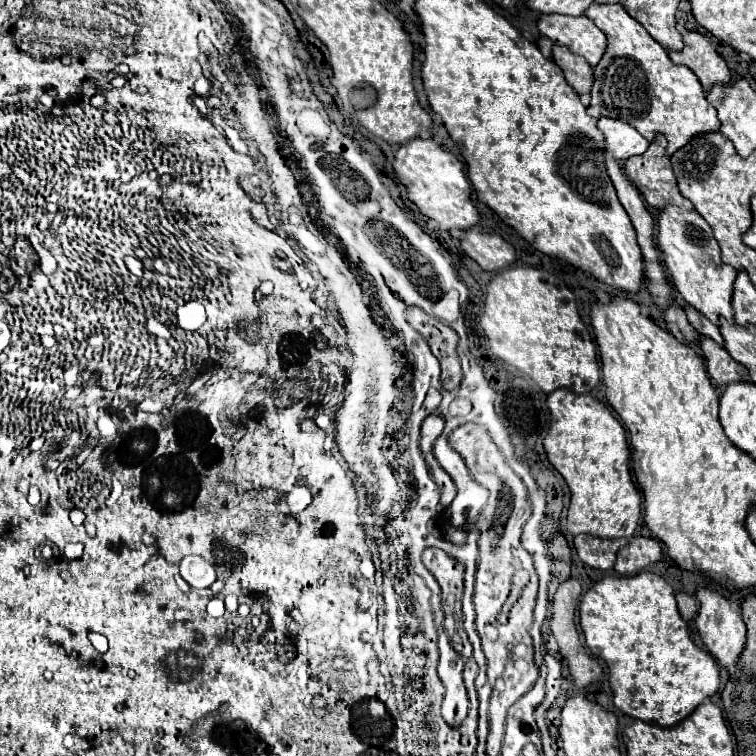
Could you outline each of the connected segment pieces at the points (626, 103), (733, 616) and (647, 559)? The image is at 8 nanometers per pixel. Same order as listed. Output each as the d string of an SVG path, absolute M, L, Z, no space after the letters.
M592 4L586 16L608 38L608 48L594 68L594 86L590 92L590 106L600 116L628 122L650 142L656 134L664 134L670 156L694 136L720 130L716 110L708 104L696 74L672 64L666 50L620 4Z
M700 588L698 594L696 594L696 600L700 602L698 616L696 616L696 626L698 626L700 638L706 646L706 650L718 660L720 666L724 666L724 668L734 666L740 660L740 654L744 650L744 644L746 644L746 626L742 622L740 612L736 612L732 608L732 604L714 590Z
M644 536L630 538L630 542L624 548L620 548L614 570L622 576L632 576L656 564L660 558L662 558L662 548L654 538L644 538Z

